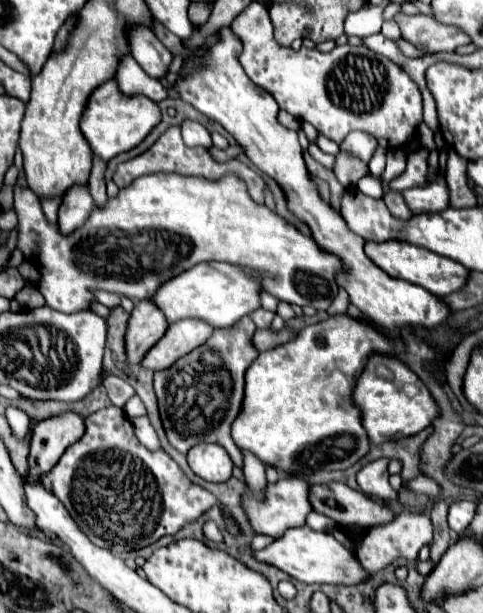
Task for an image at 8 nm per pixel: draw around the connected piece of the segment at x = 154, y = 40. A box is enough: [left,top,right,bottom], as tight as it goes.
[128,27,172,79]

